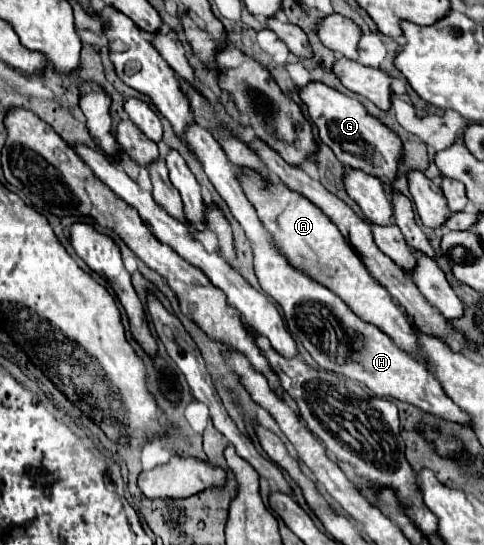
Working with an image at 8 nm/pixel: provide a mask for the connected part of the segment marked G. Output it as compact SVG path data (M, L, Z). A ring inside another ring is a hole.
M311 82L309 86L301 88L299 94L319 130L319 138L335 152L337 160L345 168L361 170L369 176L379 178L381 182L393 182L397 178L397 170L403 160L403 144L399 136L381 120L371 116L357 98L349 98L319 82Z

